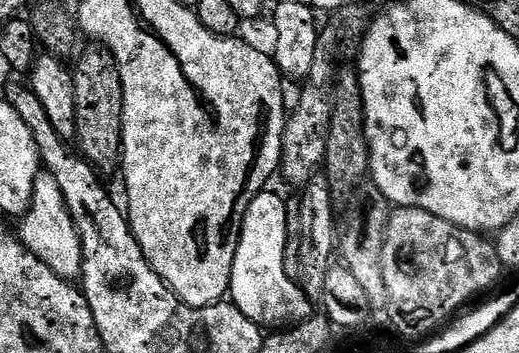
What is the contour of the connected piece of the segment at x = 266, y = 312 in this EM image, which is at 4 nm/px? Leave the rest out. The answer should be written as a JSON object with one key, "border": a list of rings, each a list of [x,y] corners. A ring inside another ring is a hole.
{"border":[[[263,190],[252,198],[248,210],[242,219],[242,233],[236,246],[236,258],[232,262],[232,278],[230,279],[229,299],[254,324],[266,330],[289,330],[303,322],[309,321],[315,305],[306,297],[301,283],[290,277],[286,269],[286,235],[288,234],[288,214],[286,200],[278,197],[271,190]]]}

